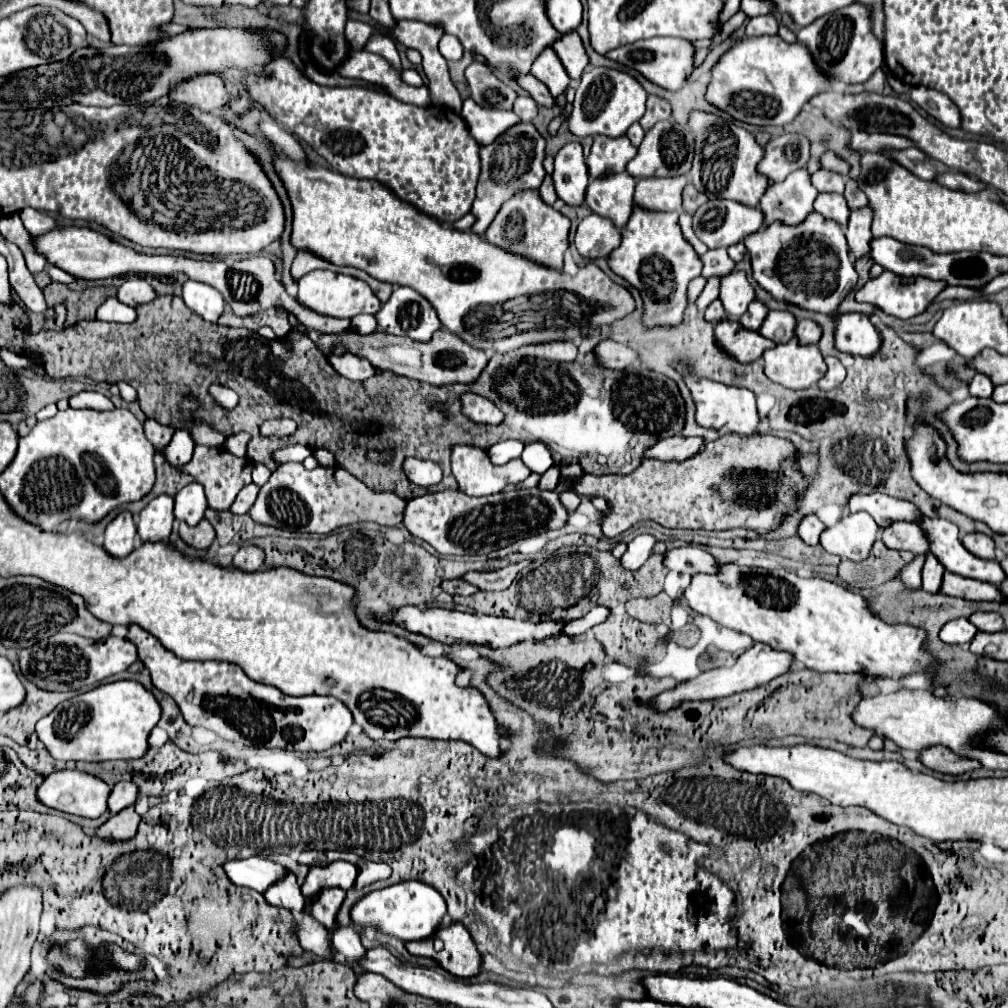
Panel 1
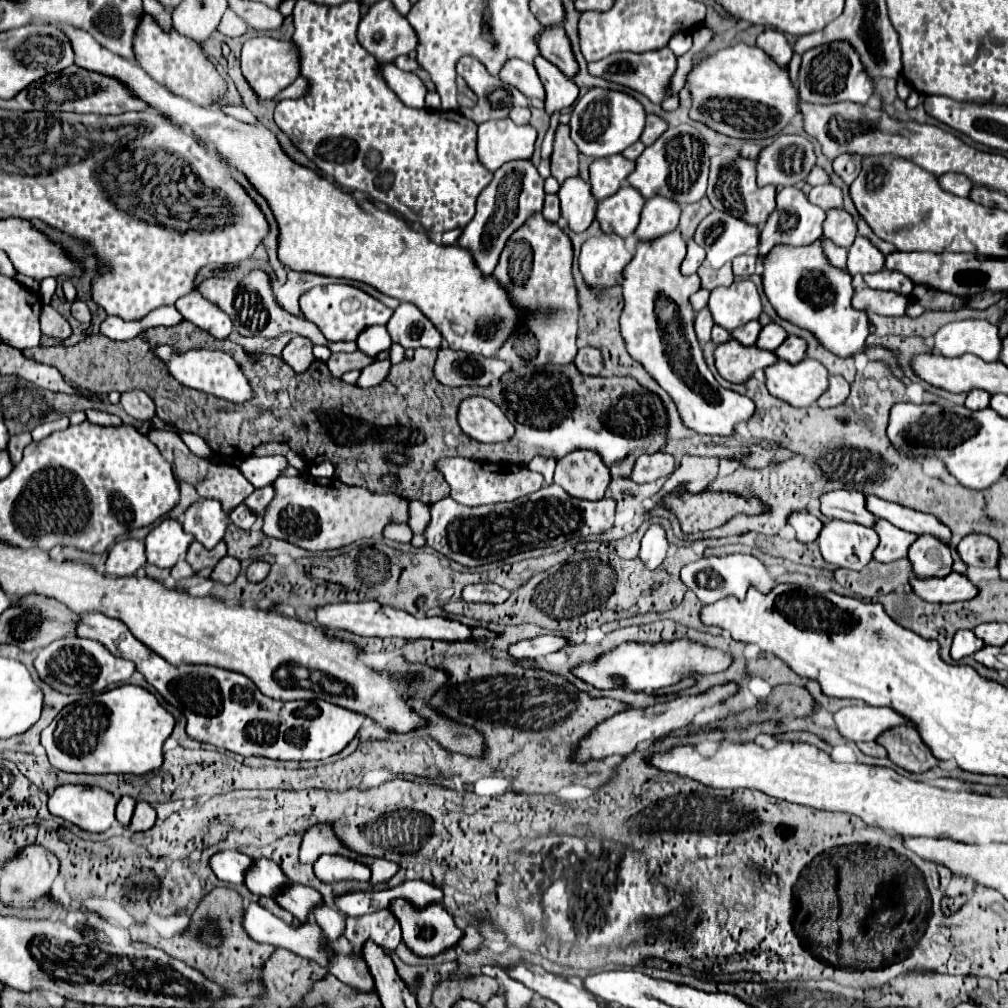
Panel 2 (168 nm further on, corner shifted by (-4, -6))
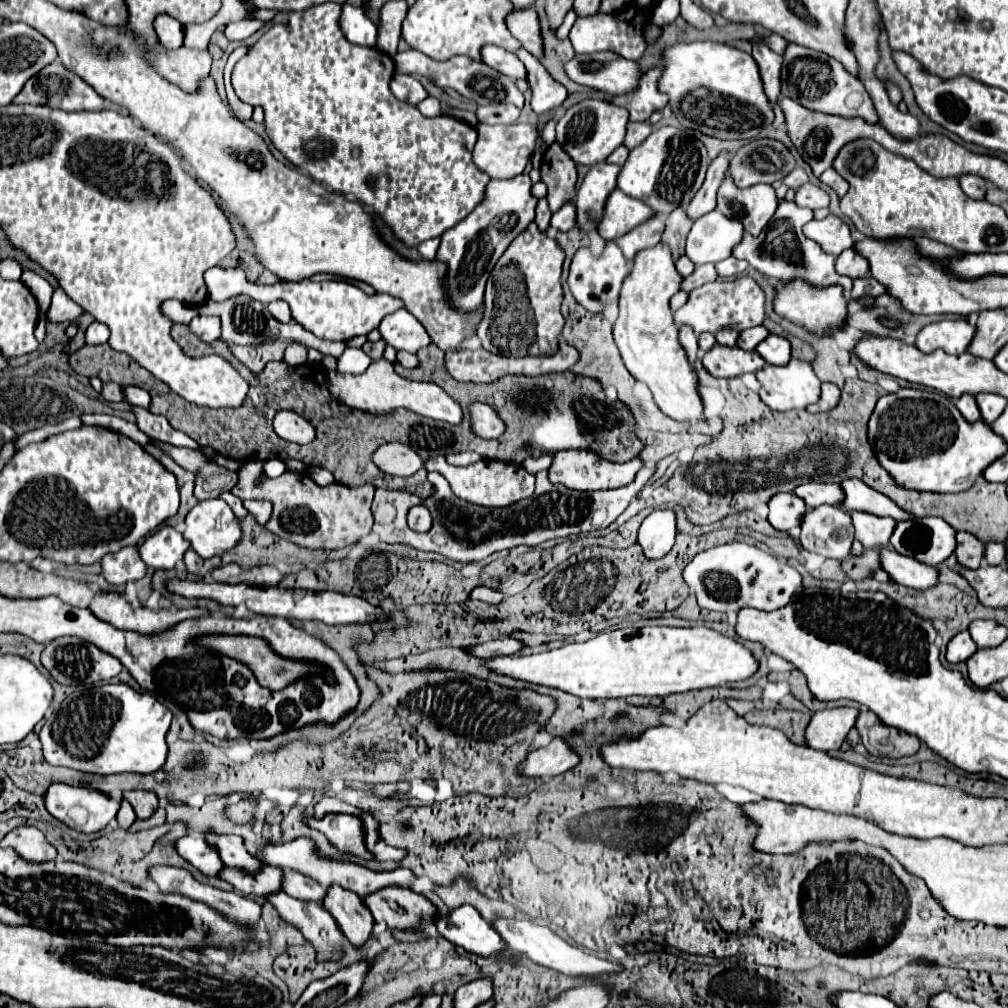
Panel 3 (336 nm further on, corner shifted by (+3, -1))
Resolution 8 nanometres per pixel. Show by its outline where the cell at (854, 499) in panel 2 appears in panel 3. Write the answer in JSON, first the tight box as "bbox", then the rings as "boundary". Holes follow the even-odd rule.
{"bbox":[793,481,843,507],"boundary":[[[809,481],[805,485],[799,485],[793,491],[797,497],[801,497],[807,507],[819,507],[823,503],[827,505],[841,505],[843,501],[843,491],[837,483],[819,483],[819,481]]]}

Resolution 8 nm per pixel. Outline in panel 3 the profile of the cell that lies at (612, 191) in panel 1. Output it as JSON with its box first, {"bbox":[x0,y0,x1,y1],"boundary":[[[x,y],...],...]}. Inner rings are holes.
{"bbox":[599,189,655,241],"boundary":[[[615,189],[607,199],[605,215],[599,223],[599,235],[605,241],[615,241],[617,237],[629,233],[637,225],[649,221],[649,217],[653,215],[655,211],[649,209],[649,205]]]}

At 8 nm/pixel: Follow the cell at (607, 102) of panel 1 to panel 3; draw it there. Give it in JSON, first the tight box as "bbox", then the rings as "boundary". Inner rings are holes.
{"bbox":[557,99,627,167],"boundary":[[[585,99],[567,109],[567,113],[557,121],[557,143],[573,159],[575,165],[591,167],[595,163],[605,161],[623,143],[627,123],[627,109],[599,99]]]}

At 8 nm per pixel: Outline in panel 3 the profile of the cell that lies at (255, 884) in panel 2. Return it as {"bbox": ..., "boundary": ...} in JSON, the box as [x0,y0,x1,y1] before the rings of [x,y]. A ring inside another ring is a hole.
{"bbox":[205,831,263,871],"boundary":[[[207,831],[205,841],[209,841],[209,845],[217,849],[221,861],[227,867],[237,867],[243,871],[257,871],[263,865],[255,855],[245,851],[243,839],[237,835],[219,835],[219,833]]]}

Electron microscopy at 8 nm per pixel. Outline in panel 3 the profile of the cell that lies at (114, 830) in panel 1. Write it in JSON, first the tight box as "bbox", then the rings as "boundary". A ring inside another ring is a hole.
{"bbox":[123,791,159,819],"boundary":[[[125,791],[123,799],[127,799],[133,805],[139,819],[151,817],[159,805],[159,799],[153,791]]]}

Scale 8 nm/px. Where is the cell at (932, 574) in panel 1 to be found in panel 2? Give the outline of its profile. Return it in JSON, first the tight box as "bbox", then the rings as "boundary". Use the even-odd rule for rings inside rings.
{"bbox":[908,536,952,578],"boundary":[[[920,536],[908,552],[918,578],[944,578],[952,572],[952,552],[934,536]]]}

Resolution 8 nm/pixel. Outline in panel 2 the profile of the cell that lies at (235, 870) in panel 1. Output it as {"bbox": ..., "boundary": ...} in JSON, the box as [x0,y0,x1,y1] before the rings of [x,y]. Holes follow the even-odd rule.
{"bbox":[210,850,252,884],"boundary":[[[226,850],[226,852],[212,856],[210,866],[214,874],[218,876],[218,880],[228,882],[228,884],[244,884],[244,870],[252,866],[252,858],[248,858],[242,852]]]}

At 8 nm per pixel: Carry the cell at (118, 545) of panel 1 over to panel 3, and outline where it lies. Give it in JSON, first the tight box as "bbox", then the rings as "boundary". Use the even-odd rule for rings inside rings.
{"bbox":[101,547,145,585],"boundary":[[[125,547],[117,553],[109,553],[101,559],[103,575],[111,585],[125,585],[145,577],[145,565],[137,553],[137,547]]]}

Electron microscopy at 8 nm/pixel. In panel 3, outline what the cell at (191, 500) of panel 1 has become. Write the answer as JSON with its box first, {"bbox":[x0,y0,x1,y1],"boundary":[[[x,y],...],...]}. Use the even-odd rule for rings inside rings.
{"bbox":[183,499,243,559],"boundary":[[[223,499],[201,501],[199,505],[195,505],[195,507],[189,511],[185,523],[187,523],[187,529],[185,529],[183,537],[189,539],[191,549],[193,549],[199,557],[203,557],[203,559],[221,557],[223,553],[227,553],[229,549],[233,549],[233,547],[241,541],[241,537],[243,537],[241,525],[239,525],[235,513],[231,511],[231,507],[229,507]]]}

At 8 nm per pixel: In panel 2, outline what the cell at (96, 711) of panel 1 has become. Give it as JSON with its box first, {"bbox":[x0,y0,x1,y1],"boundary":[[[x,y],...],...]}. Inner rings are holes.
{"bbox":[40,684,174,774],"boundary":[[[124,684],[114,690],[92,694],[68,704],[42,732],[40,742],[46,748],[50,764],[62,772],[84,772],[84,774],[146,774],[162,764],[162,744],[174,728],[174,716],[160,706],[154,694],[140,686]]]}

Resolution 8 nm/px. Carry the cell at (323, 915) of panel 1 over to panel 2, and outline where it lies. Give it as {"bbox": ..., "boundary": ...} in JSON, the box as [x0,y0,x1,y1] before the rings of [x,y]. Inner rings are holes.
{"bbox":[276,884,322,924],"boundary":[[[290,884],[278,898],[276,902],[292,912],[302,924],[310,920],[310,914],[316,906],[320,906],[322,902],[322,894],[316,892],[314,888],[308,888],[308,886],[302,886],[302,884]]]}

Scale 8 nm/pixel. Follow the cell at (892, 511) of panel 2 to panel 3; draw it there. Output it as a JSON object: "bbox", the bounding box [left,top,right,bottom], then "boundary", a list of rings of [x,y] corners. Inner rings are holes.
{"bbox":[839,479,911,521],"boundary":[[[859,479],[841,481],[841,489],[845,493],[845,501],[843,501],[843,505],[839,505],[841,509],[865,511],[865,513],[873,513],[879,517],[893,517],[895,521],[911,519],[911,515],[907,511],[899,509],[893,501],[889,501],[889,497],[877,493],[875,489],[871,489],[869,485],[865,485]]]}

